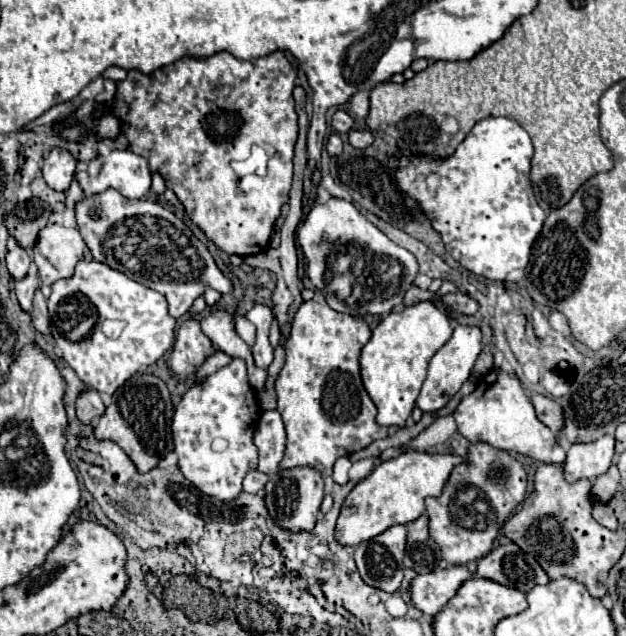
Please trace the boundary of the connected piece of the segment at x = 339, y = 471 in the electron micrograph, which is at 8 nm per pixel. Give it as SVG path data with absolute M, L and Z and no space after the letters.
M340 457L336 463L334 463L334 473L332 473L332 479L336 483L346 483L348 481L348 469L350 469L352 461L348 457Z

